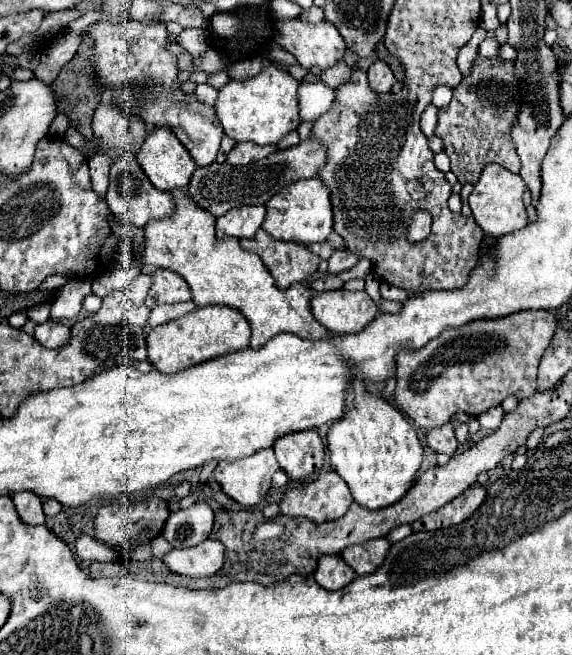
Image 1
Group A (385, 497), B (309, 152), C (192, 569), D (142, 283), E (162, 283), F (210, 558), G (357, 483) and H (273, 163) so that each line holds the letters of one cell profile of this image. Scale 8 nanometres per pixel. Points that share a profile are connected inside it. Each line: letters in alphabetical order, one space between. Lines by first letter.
A G
B H
C F
D
E

